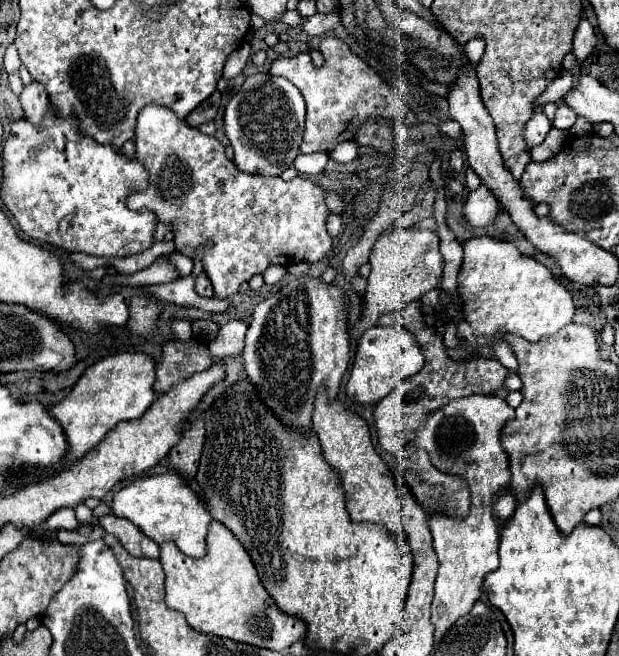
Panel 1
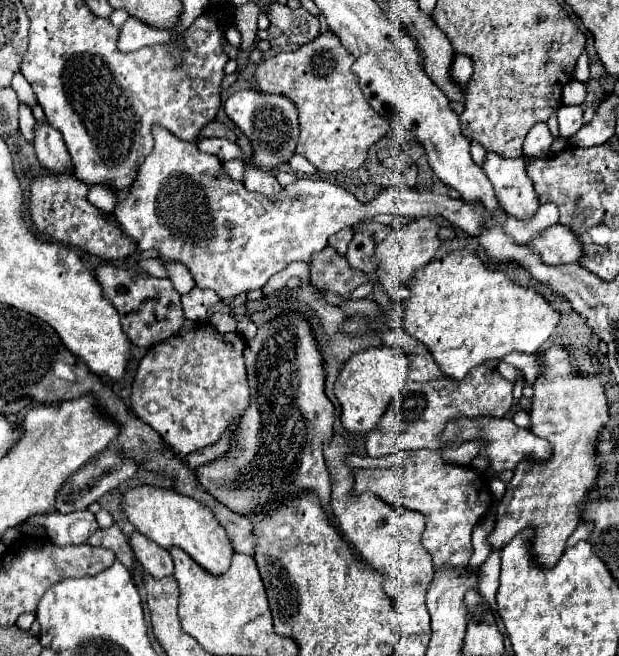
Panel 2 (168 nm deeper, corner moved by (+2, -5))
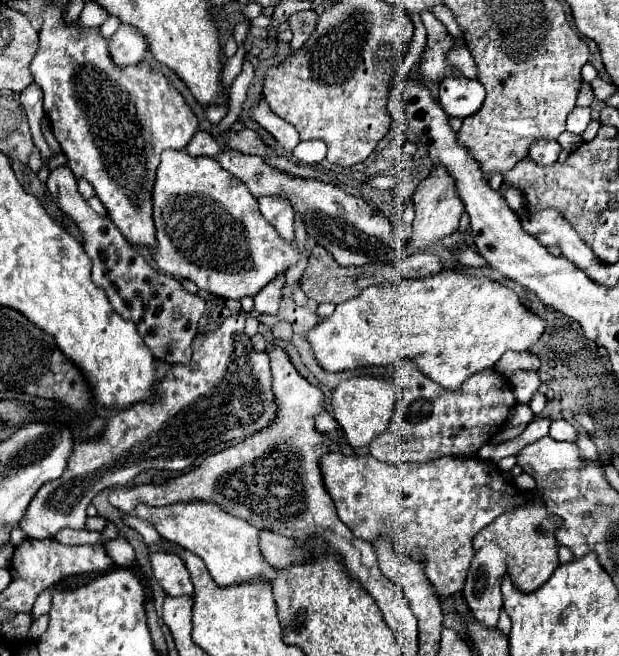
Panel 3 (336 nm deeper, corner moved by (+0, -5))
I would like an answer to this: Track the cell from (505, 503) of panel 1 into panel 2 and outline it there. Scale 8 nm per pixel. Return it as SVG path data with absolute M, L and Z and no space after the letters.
M493 550L491 556L485 560L485 564L481 566L481 588L479 588L479 592L495 612L497 612L495 592L497 592L497 580L499 580L499 556L501 552Z

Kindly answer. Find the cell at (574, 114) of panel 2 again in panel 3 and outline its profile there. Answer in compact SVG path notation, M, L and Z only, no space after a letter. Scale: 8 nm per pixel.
M575 106L571 114L567 116L567 132L571 134L583 134L587 124L591 120L591 108L579 108Z

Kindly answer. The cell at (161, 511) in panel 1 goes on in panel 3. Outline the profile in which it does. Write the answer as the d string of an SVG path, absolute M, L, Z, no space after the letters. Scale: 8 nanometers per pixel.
M189 500L189 502L181 502L181 504L159 506L159 508L139 506L139 508L135 508L135 516L139 520L145 520L151 526L155 526L155 530L165 540L175 542L175 544L183 546L185 550L191 550L193 554L197 554L205 562L215 584L219 584L219 586L231 586L231 584L239 584L239 582L245 582L251 578L265 578L267 582L271 582L277 576L277 570L271 568L261 558L261 552L257 546L259 528L247 524L245 520L229 516L213 502Z

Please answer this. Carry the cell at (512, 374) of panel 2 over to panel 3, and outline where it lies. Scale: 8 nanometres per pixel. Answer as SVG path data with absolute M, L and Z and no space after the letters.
M521 370L521 372L513 372L511 378L509 378L509 384L511 384L511 390L515 392L515 398L517 402L523 402L523 404L529 404L533 392L537 392L541 380L539 380L539 374L537 370Z

